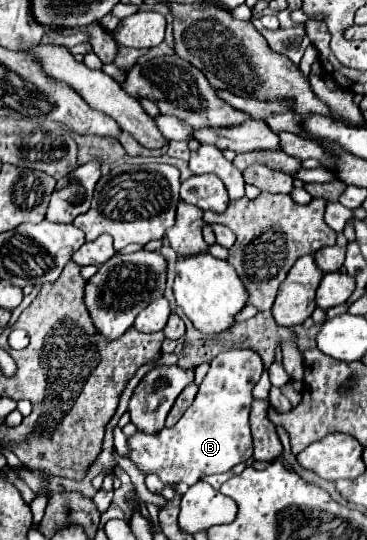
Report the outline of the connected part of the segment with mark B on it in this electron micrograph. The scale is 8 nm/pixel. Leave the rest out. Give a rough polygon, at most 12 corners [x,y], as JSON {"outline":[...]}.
{"outline":[[215,356],[173,428],[135,432],[131,460],[163,484],[231,470],[253,454],[261,358]]}

